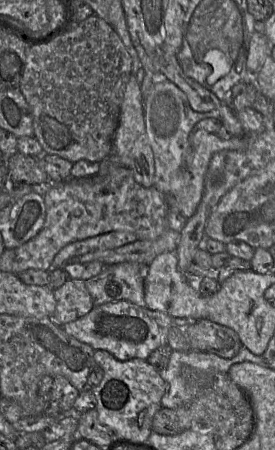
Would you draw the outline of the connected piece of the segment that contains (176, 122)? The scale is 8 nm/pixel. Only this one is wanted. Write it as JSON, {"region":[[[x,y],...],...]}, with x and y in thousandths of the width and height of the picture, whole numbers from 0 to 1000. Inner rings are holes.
{"region":[[[560,162],[556,164],[556,189],[538,202],[535,211],[524,216],[524,267],[527,267],[527,278],[531,278],[531,298],[538,304],[542,320],[556,333],[560,342],[560,360],[564,360],[564,391],[560,391],[560,407],[556,416],[564,416],[575,424],[593,429],[600,438],[607,440],[611,436],[625,436],[640,442],[644,447],[644,462],[651,467],[655,480],[662,480],[673,487],[691,484],[695,480],[705,478],[727,447],[738,433],[738,422],[742,422],[742,398],[745,398],[745,387],[753,382],[764,356],[771,347],[807,333],[855,333],[855,336],[876,336],[891,333],[895,329],[895,309],[891,304],[844,304],[836,311],[807,311],[800,309],[785,298],[760,296],[745,291],[742,287],[705,287],[709,280],[724,273],[716,269],[713,260],[720,260],[731,253],[713,253],[695,244],[695,236],[684,222],[684,216],[676,209],[633,184],[622,180],[607,178],[600,171],[585,171],[585,162]]]}

